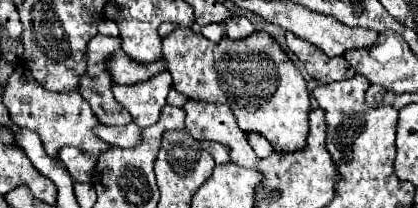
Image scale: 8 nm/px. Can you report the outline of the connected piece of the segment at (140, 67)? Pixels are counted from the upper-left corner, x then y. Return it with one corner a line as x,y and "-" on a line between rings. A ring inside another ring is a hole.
123,50
113,54
111,60
109,60
111,78
117,84
135,84
135,82
149,80
153,74
161,72
163,68
165,68
165,60
157,60
157,62
151,62
151,64
141,64
141,62
129,58

